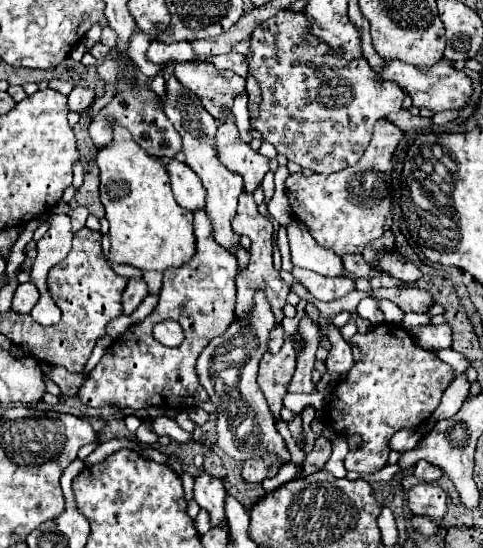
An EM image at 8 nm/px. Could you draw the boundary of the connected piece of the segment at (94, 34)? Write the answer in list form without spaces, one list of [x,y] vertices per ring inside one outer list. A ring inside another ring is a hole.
[[[95,24],[92,28],[87,32],[85,38],[83,38],[82,42],[89,51],[95,44],[100,42],[100,36],[103,28],[100,24]]]

